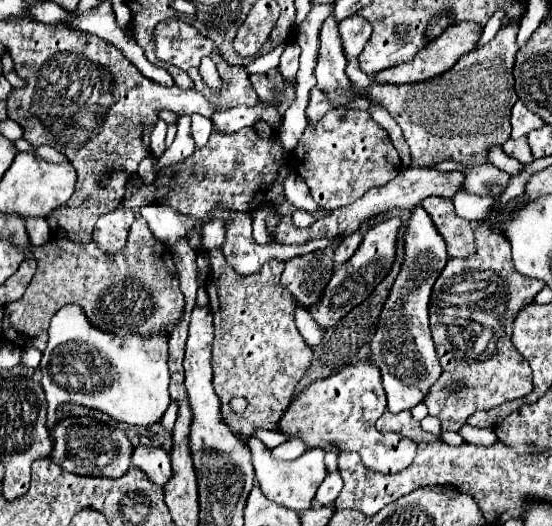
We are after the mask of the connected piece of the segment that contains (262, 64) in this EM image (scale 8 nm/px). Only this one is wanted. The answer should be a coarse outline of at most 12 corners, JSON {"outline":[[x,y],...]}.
{"outline":[[283,46],[257,56],[245,66],[249,74],[277,68]]}

